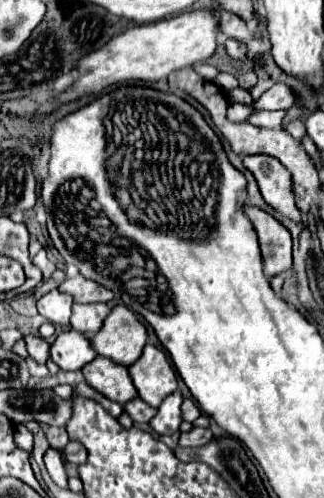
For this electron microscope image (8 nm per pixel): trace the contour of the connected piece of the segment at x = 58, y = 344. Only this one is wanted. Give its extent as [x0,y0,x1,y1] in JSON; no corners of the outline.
[50,331,96,371]

